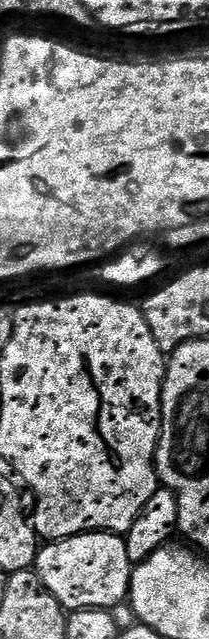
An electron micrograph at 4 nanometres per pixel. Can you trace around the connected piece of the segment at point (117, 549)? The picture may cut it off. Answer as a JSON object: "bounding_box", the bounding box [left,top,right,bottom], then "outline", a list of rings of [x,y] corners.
{"bounding_box":[35,532,134,614],"outline":[[[84,532],[46,543],[37,553],[35,571],[66,613],[72,614],[92,608],[112,610],[116,604],[126,603],[134,567],[127,554],[124,535]]]}

